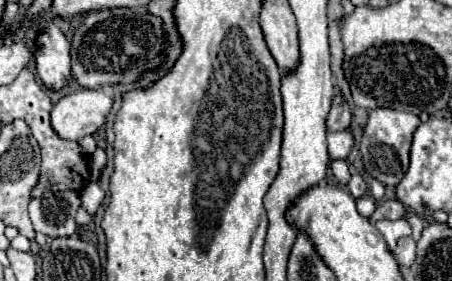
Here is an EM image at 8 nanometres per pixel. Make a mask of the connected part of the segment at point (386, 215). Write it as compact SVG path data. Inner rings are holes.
M383 201L377 205L375 213L369 217L371 223L377 223L379 219L389 219L389 221L395 221L395 219L401 219L405 217L407 209L405 205L401 205L401 201Z

